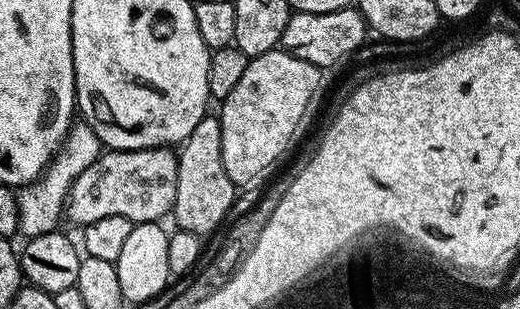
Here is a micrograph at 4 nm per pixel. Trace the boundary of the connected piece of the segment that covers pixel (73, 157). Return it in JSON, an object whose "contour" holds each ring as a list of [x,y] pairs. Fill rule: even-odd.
{"contour":[[[84,122],[72,125],[66,140],[52,158],[51,165],[44,170],[42,177],[18,191],[19,231],[24,237],[35,237],[56,231],[58,227],[56,225],[59,220],[62,221],[66,209],[68,193],[77,176],[95,163],[102,152],[102,142],[90,125]]]}

